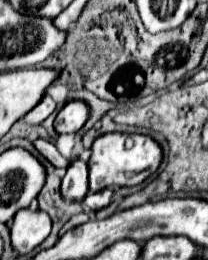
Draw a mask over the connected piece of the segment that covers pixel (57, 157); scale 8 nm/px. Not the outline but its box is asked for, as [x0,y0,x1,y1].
[32,139,68,169]

